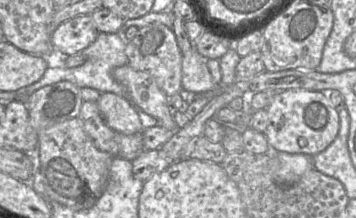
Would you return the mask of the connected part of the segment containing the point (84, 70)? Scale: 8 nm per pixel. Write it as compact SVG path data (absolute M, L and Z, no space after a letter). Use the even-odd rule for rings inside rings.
M98 33L95 41L90 46L79 52L79 54L82 54L85 58L85 62L81 66L65 68L60 63L52 61L40 80L16 92L17 99L24 99L41 87L52 85L60 81L69 81L78 88L93 88L100 93L112 92L126 98L131 102L136 110L144 129L156 126L157 120L136 106L129 98L126 87L117 82L112 76L112 70L114 68L128 64L128 59L125 52L127 42L129 41L125 41L119 33Z

